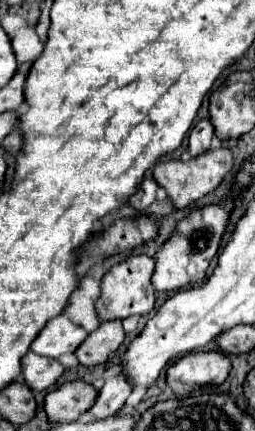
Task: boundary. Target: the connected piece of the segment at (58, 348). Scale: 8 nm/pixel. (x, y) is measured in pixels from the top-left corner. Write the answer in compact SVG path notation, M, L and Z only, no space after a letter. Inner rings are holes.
M59 315L51 319L41 335L31 343L31 351L43 357L59 359L65 353L73 353L85 337L87 333L79 325L69 321L65 315Z

